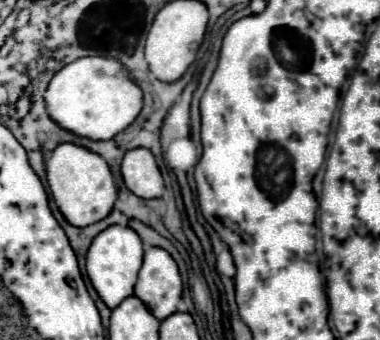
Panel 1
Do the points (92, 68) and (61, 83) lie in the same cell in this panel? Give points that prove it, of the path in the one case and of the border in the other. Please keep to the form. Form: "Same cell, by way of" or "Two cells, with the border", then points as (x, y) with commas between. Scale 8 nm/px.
Same cell, by way of (76, 82)

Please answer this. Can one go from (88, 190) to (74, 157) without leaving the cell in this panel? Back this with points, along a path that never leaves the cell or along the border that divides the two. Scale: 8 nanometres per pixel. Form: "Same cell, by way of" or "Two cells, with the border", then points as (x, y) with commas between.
Same cell, by way of (79, 174)

